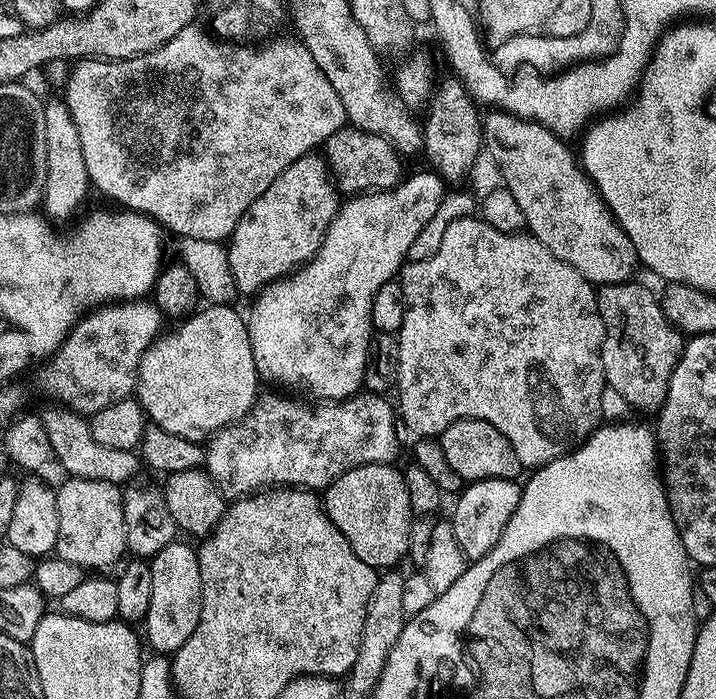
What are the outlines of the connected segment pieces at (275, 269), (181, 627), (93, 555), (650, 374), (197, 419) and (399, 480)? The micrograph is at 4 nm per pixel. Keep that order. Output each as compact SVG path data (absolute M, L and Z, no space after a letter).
M309 154L298 158L282 172L278 178L267 188L266 194L258 198L250 206L246 214L232 231L226 241L230 274L236 283L237 293L255 297L257 293L275 284L276 281L291 277L297 270L303 268L308 261L316 256L316 251L322 246L326 230L338 211L338 189L330 179L324 157L320 154Z
M173 542L151 557L151 578L196 578L196 580L151 580L150 610L144 615L142 627L146 644L156 652L174 654L194 634L202 614L202 574L198 566L198 552L188 544Z
M69 477L65 481L57 487L56 494L59 528L55 555L85 570L116 563L127 551L121 487L100 479Z
M625 282L622 284L606 284L597 291L596 301L598 302L598 310L602 314L602 322L604 323L604 337L602 338L602 350L600 357L602 358L602 370L604 371L605 385L614 390L618 390L618 394L622 394L622 398L626 398L626 402L633 408L652 408L652 410L659 410L664 405L666 398L666 390L670 386L670 374L674 374L674 366L678 362L678 358L684 353L684 346L686 343L685 337L675 328L671 322L666 318L666 314L662 310L660 300L648 288L643 288L637 282Z
M213 304L193 311L183 321L180 332L163 335L148 348L138 368L135 399L144 408L144 415L162 430L170 430L178 438L207 441L224 428L243 419L258 399L258 377L251 354L248 321L235 312L233 305Z
M391 463L367 464L338 477L322 492L324 512L338 526L342 538L350 542L350 550L366 562L366 566L377 570L392 570L408 555L407 542L414 513L410 496L406 494L403 471Z

